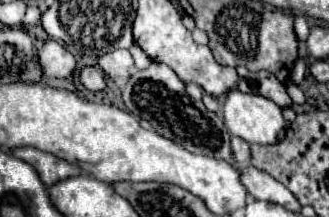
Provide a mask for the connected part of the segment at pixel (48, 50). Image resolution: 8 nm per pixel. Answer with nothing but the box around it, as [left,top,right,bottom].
[36,39,76,79]

